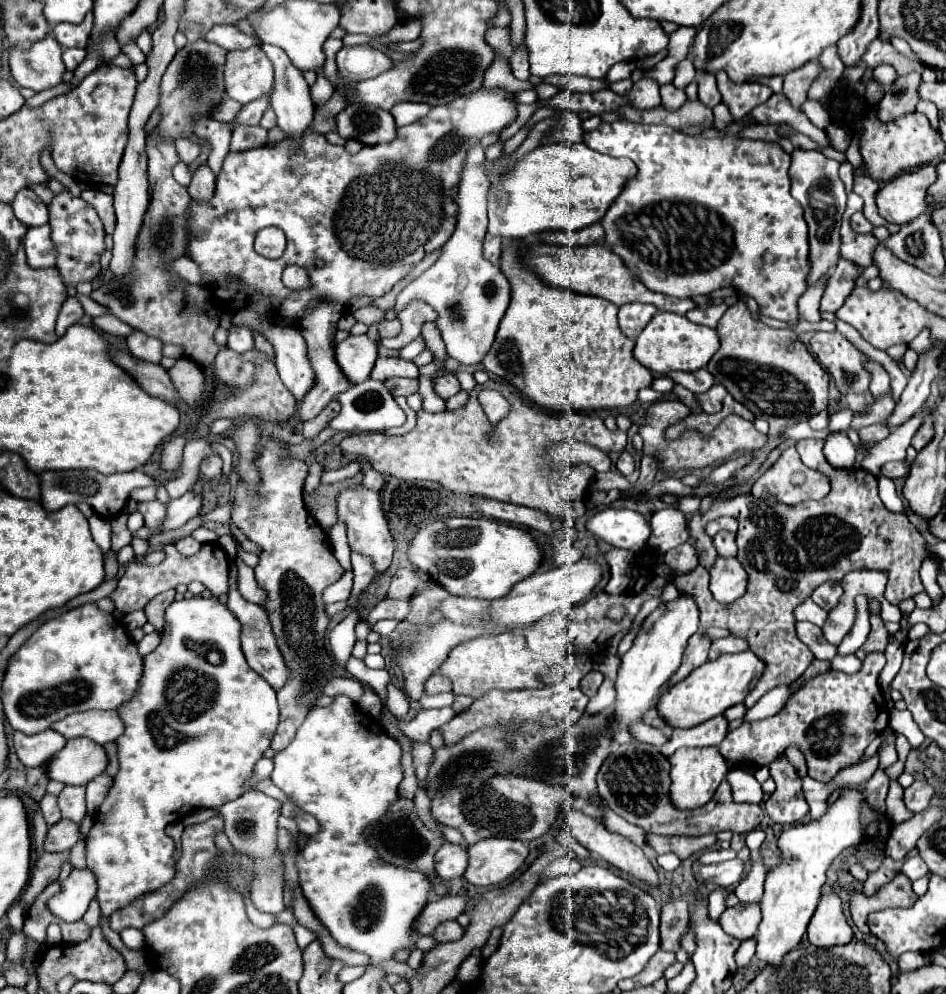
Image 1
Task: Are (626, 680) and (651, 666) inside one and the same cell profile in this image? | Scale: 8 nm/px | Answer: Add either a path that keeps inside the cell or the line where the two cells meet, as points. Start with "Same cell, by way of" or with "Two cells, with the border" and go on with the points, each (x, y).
Same cell, by way of (640, 675)

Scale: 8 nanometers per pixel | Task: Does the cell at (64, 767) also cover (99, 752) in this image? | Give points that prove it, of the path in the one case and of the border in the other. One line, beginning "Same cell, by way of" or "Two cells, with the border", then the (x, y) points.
Same cell, by way of (81, 761)

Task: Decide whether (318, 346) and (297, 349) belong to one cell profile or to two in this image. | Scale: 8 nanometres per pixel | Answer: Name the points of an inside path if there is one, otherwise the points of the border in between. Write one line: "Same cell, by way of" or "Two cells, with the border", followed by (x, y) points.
Two cells, with the border (296, 326), (301, 330), (307, 342), (309, 363), (314, 369), (316, 377), (316, 385), (311, 389), (311, 392), (301, 402), (298, 402)

